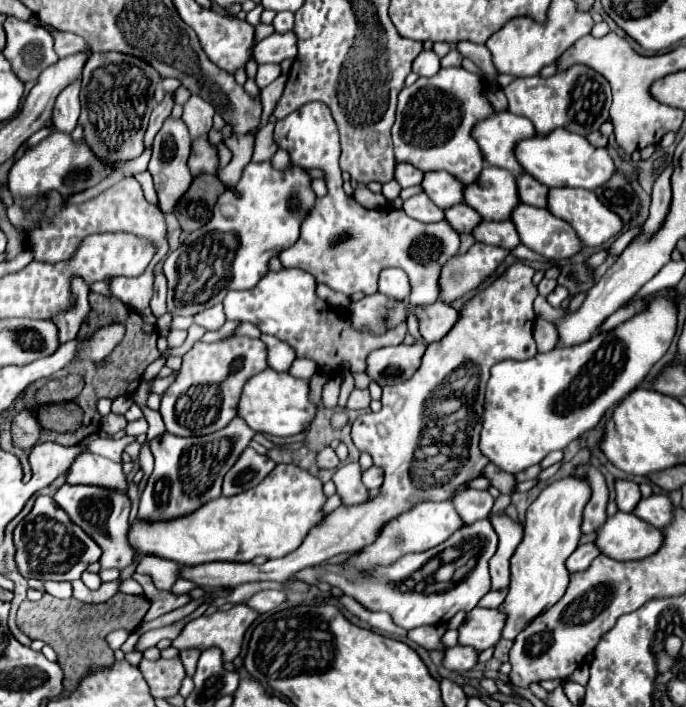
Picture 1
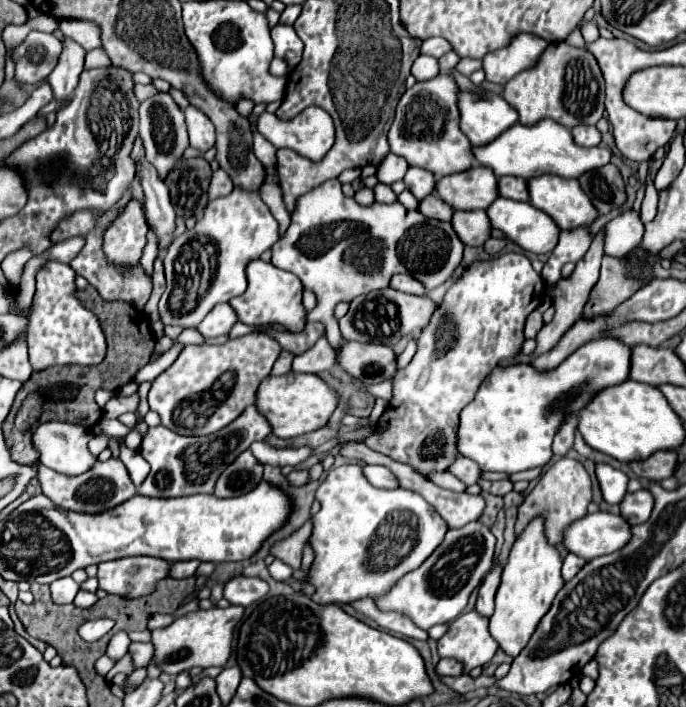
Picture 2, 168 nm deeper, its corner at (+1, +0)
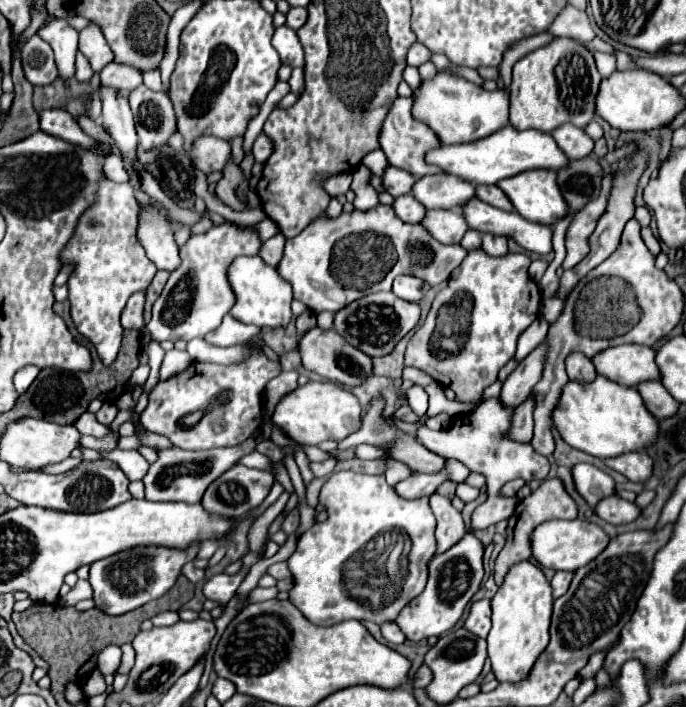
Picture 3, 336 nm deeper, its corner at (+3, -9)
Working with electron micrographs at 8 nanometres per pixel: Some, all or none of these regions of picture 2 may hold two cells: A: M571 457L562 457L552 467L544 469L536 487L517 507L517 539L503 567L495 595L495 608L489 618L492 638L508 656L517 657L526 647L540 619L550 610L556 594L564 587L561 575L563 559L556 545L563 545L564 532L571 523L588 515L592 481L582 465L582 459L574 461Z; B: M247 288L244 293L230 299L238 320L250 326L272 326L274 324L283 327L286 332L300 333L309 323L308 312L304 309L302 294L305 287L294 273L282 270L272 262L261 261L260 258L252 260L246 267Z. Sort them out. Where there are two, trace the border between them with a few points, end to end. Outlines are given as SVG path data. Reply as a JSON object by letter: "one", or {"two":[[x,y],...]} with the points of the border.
{"A":{"two":[[518,536],[532,518],[541,515],[545,519],[545,537],[555,546]]},"B":"one"}

